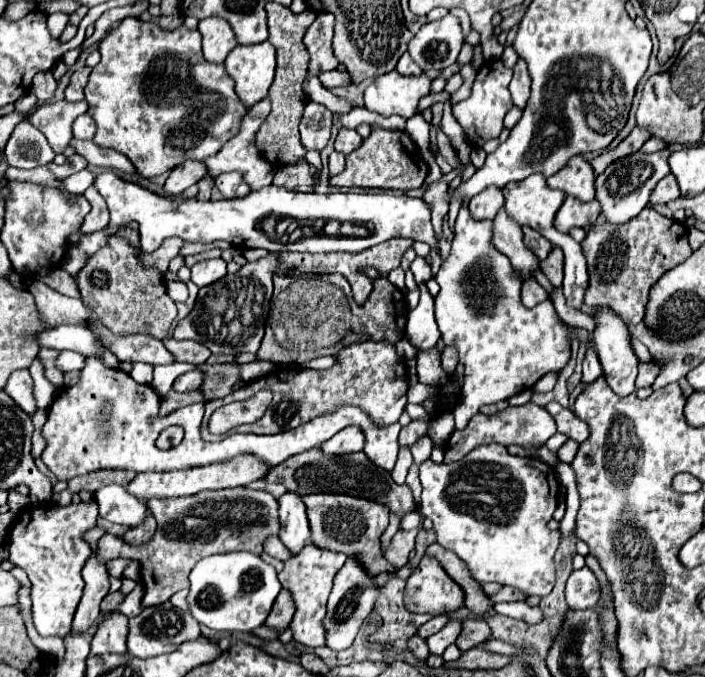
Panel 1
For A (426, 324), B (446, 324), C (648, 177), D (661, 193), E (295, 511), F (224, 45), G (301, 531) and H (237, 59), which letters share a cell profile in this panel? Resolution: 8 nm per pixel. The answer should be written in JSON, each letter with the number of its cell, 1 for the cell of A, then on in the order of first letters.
{"A":1,"B":2,"C":3,"D":4,"E":5,"F":6,"G":5,"H":7}

